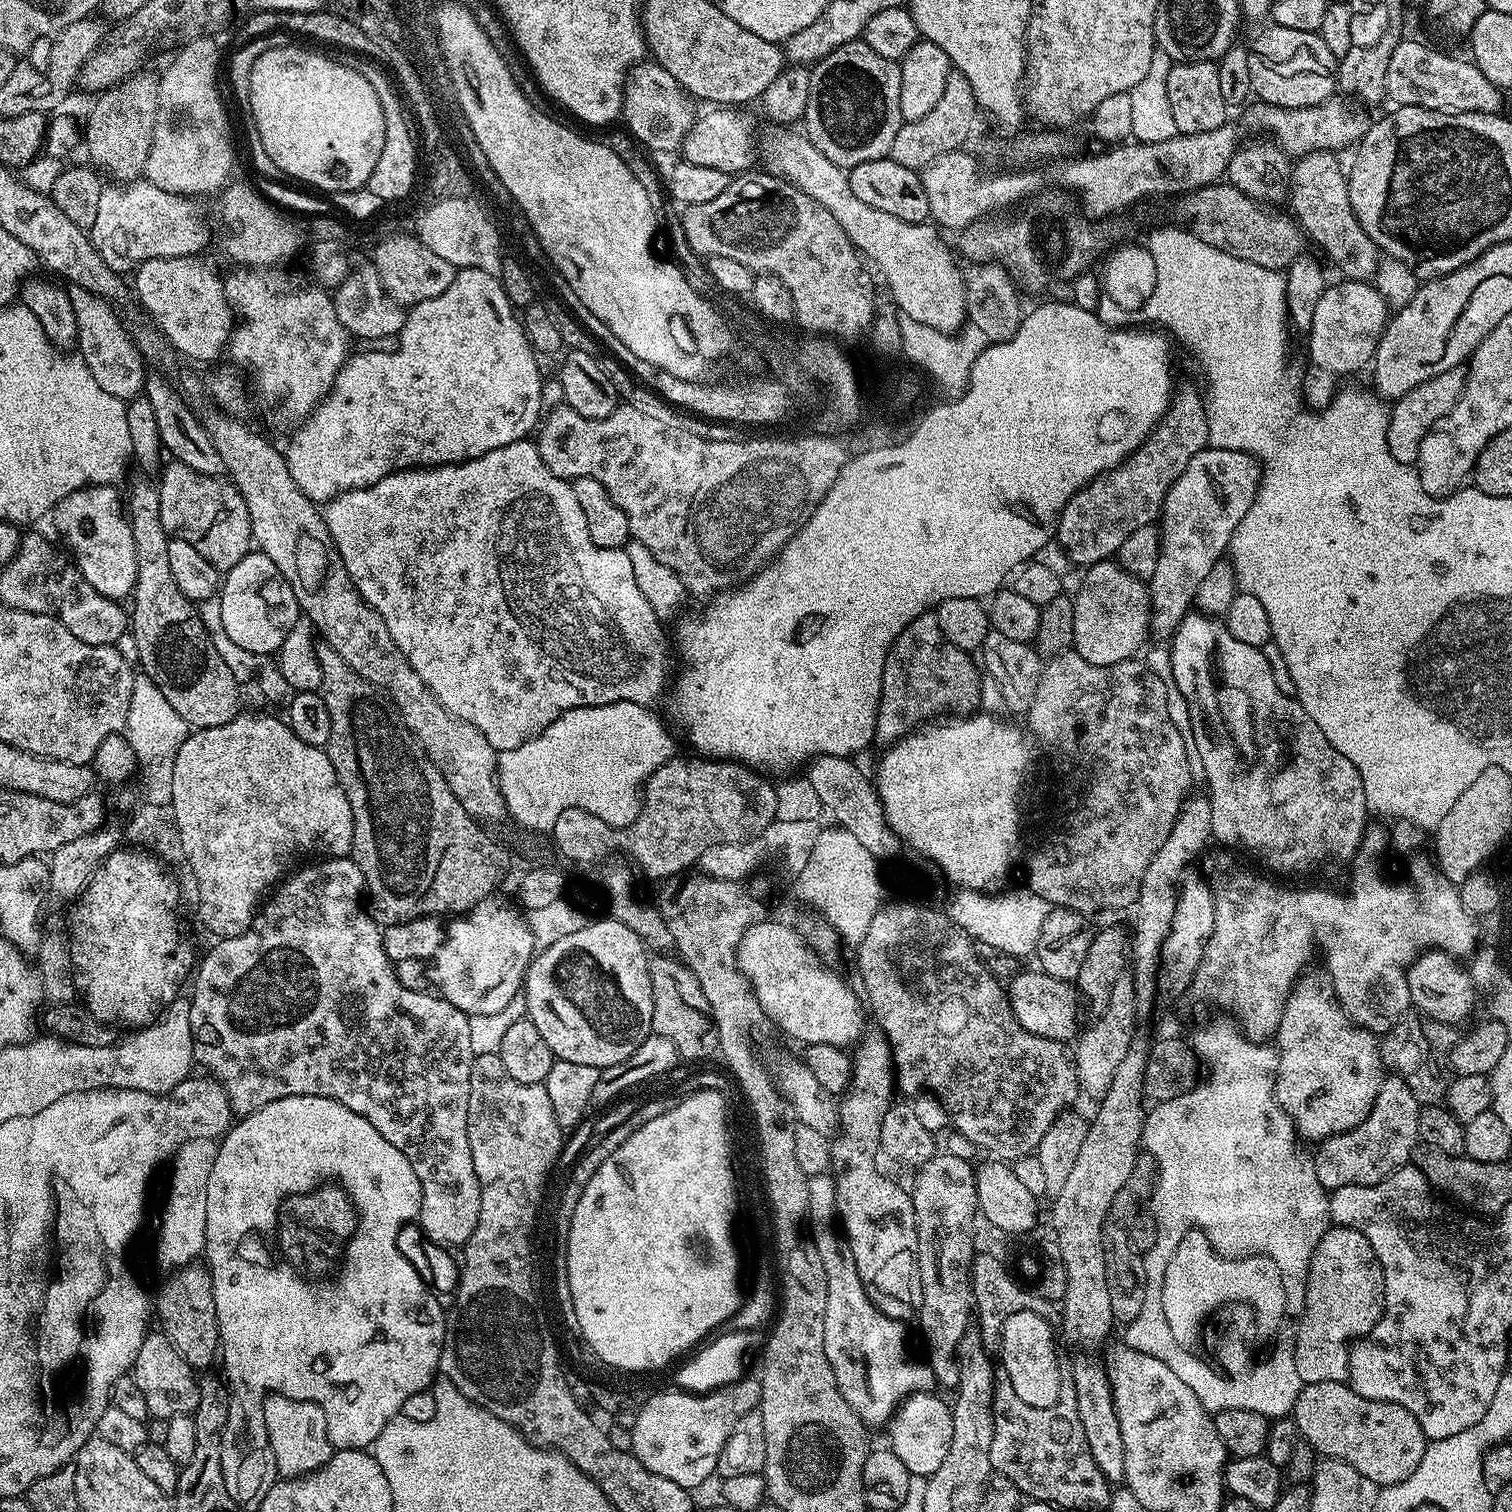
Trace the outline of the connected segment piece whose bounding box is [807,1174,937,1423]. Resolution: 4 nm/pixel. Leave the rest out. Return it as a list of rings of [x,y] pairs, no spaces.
[[[831,1175],[808,1177],[807,1219],[815,1223],[815,1245],[823,1257],[822,1268],[826,1270],[826,1284],[831,1289],[827,1313],[828,1355],[836,1366],[841,1388],[851,1400],[852,1408],[865,1420],[880,1423],[892,1411],[893,1404],[901,1404],[915,1392],[935,1389],[936,1379],[927,1363],[919,1365],[905,1359],[900,1327],[883,1320],[872,1311],[871,1304],[865,1299],[857,1280],[854,1254],[836,1225],[836,1181]]]

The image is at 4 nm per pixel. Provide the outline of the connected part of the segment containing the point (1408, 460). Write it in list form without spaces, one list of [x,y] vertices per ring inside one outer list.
[[[1463,367],[1446,370],[1422,382],[1422,386],[1414,386],[1414,390],[1410,390],[1391,405],[1386,442],[1390,446],[1390,454],[1401,466],[1415,465],[1418,450],[1422,450],[1422,438],[1430,430],[1430,426],[1434,426],[1434,422],[1446,415],[1454,406],[1454,402],[1458,402],[1464,389],[1465,375]]]

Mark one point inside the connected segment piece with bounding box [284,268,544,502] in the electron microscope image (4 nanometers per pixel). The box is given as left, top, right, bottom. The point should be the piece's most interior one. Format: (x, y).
(465, 380)

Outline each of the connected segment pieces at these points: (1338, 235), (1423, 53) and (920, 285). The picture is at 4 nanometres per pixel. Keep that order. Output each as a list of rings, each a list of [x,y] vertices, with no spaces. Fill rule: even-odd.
[[[1317,150],[1315,152],[1305,152],[1291,165],[1290,179],[1288,182],[1287,203],[1292,203],[1290,207],[1291,215],[1297,224],[1306,233],[1307,239],[1312,240],[1340,267],[1340,276],[1346,280],[1371,281],[1376,275],[1382,253],[1376,244],[1367,236],[1362,229],[1354,210],[1350,206],[1348,197],[1348,177],[1346,168],[1335,160],[1333,153],[1328,150]]]
[[[1401,38],[1398,46],[1390,54],[1390,62],[1386,65],[1387,99],[1393,105],[1405,108],[1413,104],[1426,110],[1439,112],[1495,112],[1499,113],[1504,104],[1505,93],[1478,70],[1471,59],[1459,60],[1456,56],[1447,56],[1436,48],[1427,48],[1420,40]]]
[[[778,131],[782,132],[768,132],[761,144],[759,141],[758,152],[764,158],[763,167],[826,206],[826,210],[838,218],[838,226],[846,230],[857,252],[880,261],[881,270],[892,282],[900,304],[917,320],[939,326],[960,326],[964,323],[966,313],[962,268],[956,265],[954,252],[952,257],[951,250],[940,241],[941,233],[937,225],[932,222],[902,222],[902,218],[894,218],[894,214],[886,214],[886,210],[874,210],[874,206],[866,206],[866,202],[862,202],[862,198],[850,190],[848,172],[830,162],[830,158],[826,158],[822,150],[812,145],[807,136],[799,131]]]

